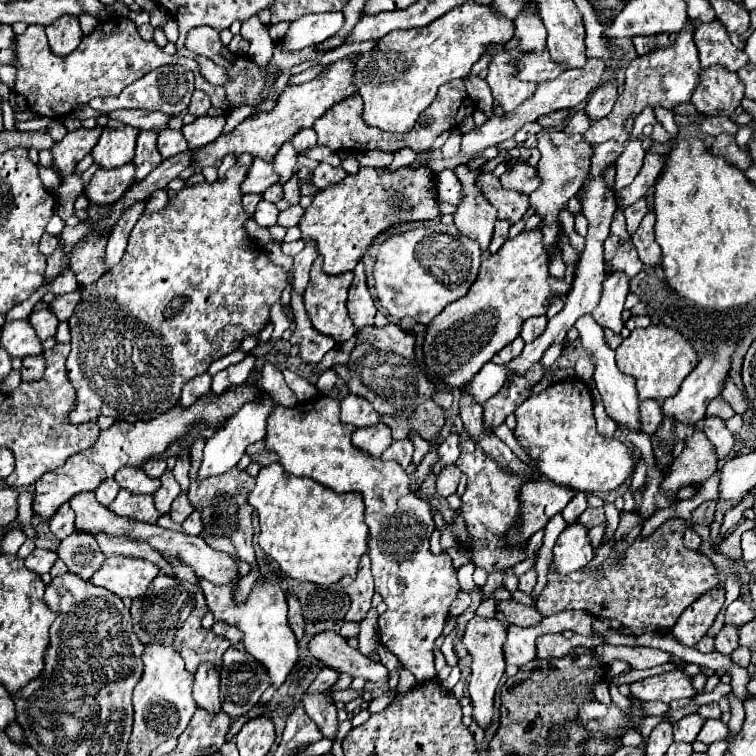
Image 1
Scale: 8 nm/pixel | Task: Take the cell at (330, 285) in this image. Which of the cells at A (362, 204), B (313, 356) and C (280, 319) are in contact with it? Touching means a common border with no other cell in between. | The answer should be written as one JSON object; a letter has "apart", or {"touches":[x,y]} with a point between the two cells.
{"A":{"touches":[330,274]},"B":{"touches":[312,325]},"C":"apart"}

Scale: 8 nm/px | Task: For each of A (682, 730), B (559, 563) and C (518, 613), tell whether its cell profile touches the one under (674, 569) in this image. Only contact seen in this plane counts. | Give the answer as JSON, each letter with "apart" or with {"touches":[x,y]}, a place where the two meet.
{"A":"apart","B":{"touches":[564,575]},"C":{"touches":[538,611]}}

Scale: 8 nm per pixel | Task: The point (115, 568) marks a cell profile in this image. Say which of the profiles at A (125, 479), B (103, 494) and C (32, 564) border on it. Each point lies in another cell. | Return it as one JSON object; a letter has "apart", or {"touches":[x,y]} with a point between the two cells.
{"A":"apart","B":"apart","C":"apart"}

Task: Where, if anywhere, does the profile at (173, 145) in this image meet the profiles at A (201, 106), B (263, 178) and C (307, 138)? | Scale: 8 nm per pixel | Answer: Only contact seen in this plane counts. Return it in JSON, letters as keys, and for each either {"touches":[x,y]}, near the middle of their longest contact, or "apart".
{"A":"apart","B":"apart","C":"apart"}

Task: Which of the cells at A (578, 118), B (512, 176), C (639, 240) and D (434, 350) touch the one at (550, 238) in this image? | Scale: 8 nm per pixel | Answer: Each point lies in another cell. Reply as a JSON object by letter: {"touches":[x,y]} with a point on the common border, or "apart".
{"A":{"touches":[570,133]},"B":{"touches":[539,181]},"C":"apart","D":{"touches":[548,257]}}

